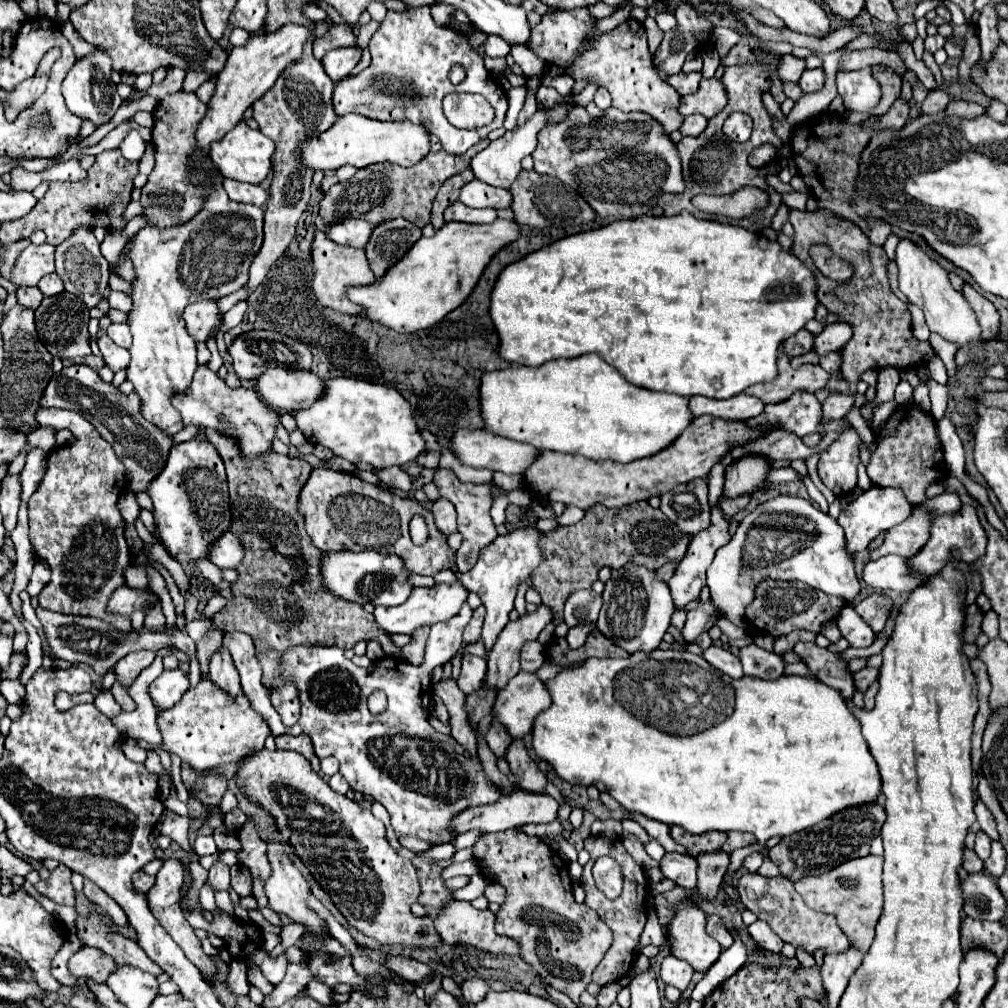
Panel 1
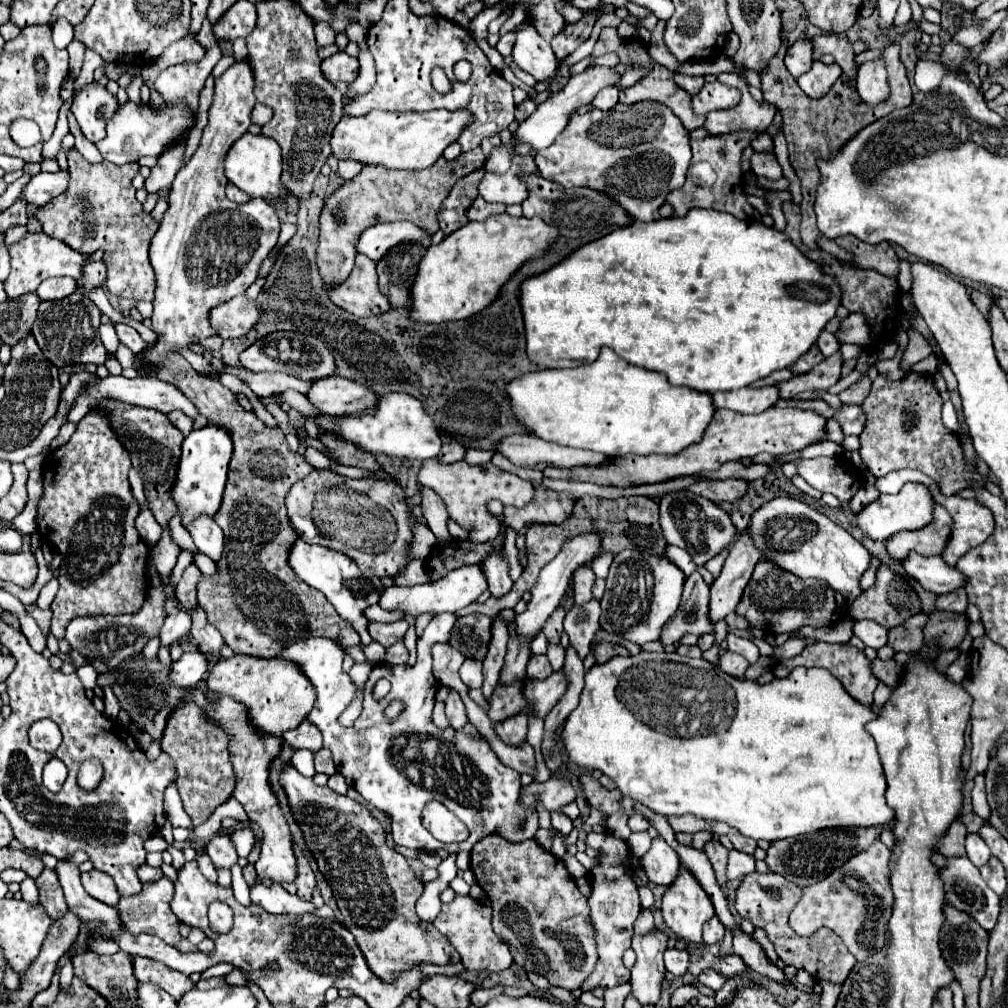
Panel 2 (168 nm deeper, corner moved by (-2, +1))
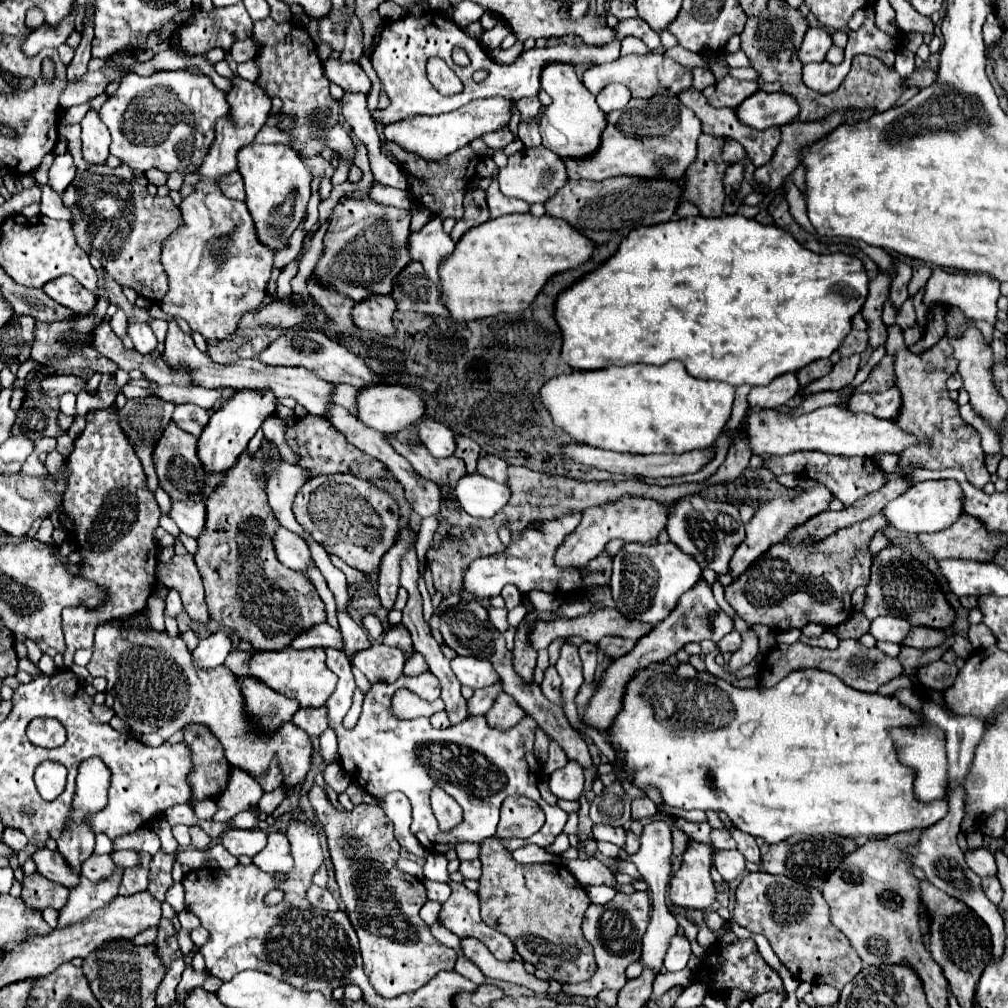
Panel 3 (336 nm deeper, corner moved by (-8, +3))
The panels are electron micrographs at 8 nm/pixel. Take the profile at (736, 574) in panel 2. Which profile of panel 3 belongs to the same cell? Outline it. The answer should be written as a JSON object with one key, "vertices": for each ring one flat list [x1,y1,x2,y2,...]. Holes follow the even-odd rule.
{"vertices":[[816,485,814,489,804,491,798,497,776,497,776,499,764,503,756,511,756,515,750,519,750,523,746,523,746,539,740,543,740,547,736,549,736,553,734,553,732,561,730,561,730,575,732,575,732,579,738,579,738,575,742,575,752,565,752,561,762,557,764,551,770,549,772,545,776,545,778,541,782,541,788,535,790,527,806,523,810,517,826,511,830,501,832,501,832,493,826,487]]}

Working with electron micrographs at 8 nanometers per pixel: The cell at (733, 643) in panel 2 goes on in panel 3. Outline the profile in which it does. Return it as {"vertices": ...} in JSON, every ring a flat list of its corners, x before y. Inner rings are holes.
{"vertices":[[730,631,722,641,718,641,718,647,720,647,722,653,724,653,724,651,734,653,740,645,742,645,742,635,740,635,738,631]]}

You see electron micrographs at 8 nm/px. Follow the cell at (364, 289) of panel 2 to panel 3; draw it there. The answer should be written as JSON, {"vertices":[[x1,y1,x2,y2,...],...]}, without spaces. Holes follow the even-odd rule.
{"vertices":[[370,295,370,299,362,299,362,303,356,303,352,309,354,323,370,333,378,335,392,335,392,313,396,309,396,303,390,295]]}

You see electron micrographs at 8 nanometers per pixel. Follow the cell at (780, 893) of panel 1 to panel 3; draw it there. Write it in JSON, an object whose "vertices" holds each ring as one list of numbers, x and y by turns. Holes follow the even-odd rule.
{"vertices":[[746,873,736,889,734,921,752,933,762,933,780,961,798,981,826,983,842,989,862,969,862,961,842,931,828,917,828,905,818,889,800,885,786,875]]}

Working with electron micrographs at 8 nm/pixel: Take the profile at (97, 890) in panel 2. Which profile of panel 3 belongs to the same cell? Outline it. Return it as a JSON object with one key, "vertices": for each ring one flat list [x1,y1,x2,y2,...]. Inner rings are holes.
{"vertices":[[92,855,82,863,82,875,86,879,90,879,92,883,98,883,98,881,106,879,106,875,112,875,114,867,116,865,110,861,108,855,100,855,100,857]]}

